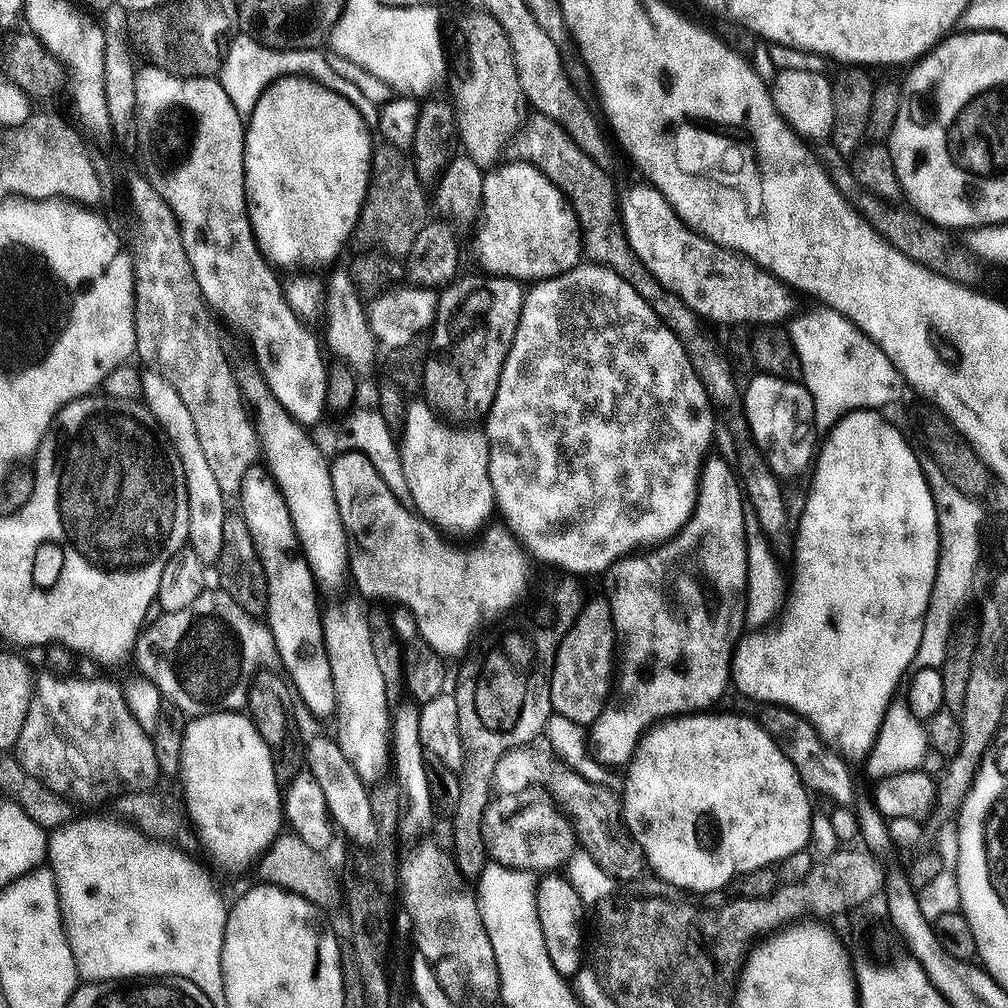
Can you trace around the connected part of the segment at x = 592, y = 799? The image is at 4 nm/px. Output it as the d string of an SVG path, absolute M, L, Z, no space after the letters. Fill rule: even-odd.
M544 733L502 756L494 771L493 789L508 796L522 794L528 789L547 791L557 807L570 819L579 847L590 854L607 879L615 883L636 882L644 872L647 873L645 852L637 846L626 828L621 795L614 788L591 783L568 767L554 752Z

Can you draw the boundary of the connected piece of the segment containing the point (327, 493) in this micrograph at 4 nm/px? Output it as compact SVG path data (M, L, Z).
M251 354L233 355L234 374L245 403L254 410L261 457L287 502L303 551L320 552L320 570L328 580L348 580L350 576L350 535L341 520L330 472L330 460L320 452L311 433L289 415L274 398L267 380Z

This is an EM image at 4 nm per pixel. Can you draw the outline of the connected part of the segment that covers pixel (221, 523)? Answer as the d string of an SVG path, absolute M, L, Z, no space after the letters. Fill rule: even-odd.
M167 383L162 388L160 403L152 403L150 410L163 430L170 436L169 445L178 452L184 466L190 502L190 546L198 561L204 567L212 568L219 561L224 544L225 520L228 513L224 492L200 440L196 420L188 408L189 403L178 386Z

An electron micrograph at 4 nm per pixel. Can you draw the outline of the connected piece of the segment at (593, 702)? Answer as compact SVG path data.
M605 594L592 595L587 599L579 618L575 620L570 632L561 642L555 664L550 671L550 704L551 711L558 716L568 718L571 722L585 728L593 727L607 711L607 700L611 699L614 688L616 636L609 597Z

